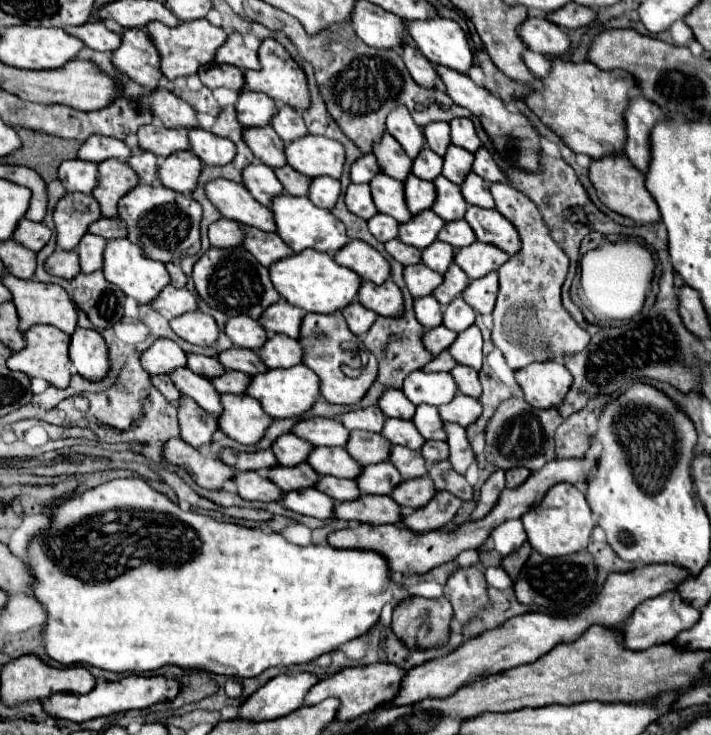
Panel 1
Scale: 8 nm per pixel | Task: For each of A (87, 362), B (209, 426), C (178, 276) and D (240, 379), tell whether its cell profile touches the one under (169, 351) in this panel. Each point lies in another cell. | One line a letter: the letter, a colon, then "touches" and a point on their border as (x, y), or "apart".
A: apart
B: apart
C: apart
D: apart

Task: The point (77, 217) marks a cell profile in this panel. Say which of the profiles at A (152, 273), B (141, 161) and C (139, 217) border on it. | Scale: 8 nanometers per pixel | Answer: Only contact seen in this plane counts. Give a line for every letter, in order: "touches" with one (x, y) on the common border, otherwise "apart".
A: apart
B: apart
C: apart

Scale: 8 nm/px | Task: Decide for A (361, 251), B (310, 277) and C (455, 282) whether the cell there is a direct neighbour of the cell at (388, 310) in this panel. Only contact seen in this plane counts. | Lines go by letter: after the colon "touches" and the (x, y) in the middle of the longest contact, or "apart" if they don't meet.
A: touches (375, 283)
B: touches (358, 290)
C: apart

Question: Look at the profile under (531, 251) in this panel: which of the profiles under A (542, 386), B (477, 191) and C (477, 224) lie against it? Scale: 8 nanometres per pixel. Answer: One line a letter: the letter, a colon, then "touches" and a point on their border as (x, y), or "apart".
A: touches (534, 362)
B: touches (491, 195)
C: touches (513, 226)

